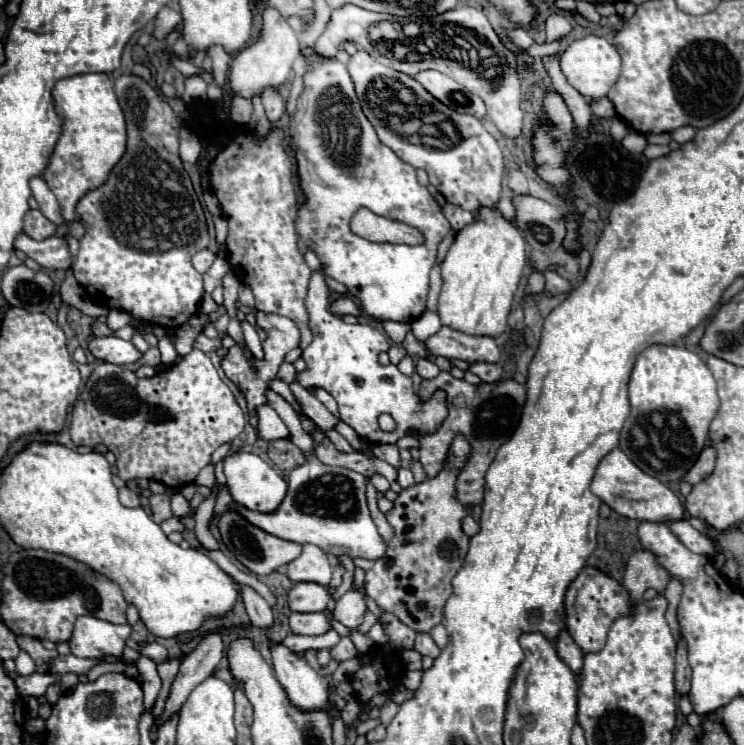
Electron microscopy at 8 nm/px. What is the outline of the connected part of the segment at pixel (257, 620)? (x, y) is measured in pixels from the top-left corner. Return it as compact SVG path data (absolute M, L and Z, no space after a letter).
M242 587L242 599L244 599L246 611L248 611L250 621L252 621L254 627L266 629L266 627L272 627L274 625L274 615L272 615L270 605L254 589Z

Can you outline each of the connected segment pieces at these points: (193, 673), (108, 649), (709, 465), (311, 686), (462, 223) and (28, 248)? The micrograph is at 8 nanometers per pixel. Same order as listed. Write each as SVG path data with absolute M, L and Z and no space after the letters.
M210 633L208 637L204 637L200 641L200 645L186 655L180 661L180 669L178 675L174 677L172 685L170 685L170 695L166 697L166 705L164 705L164 713L160 719L156 719L156 725L162 725L164 721L168 721L172 715L180 713L184 701L188 699L190 691L200 685L206 677L212 675L212 671L216 669L216 665L222 659L222 639L216 633Z
M78 617L74 637L68 641L76 657L122 657L130 625L114 625L96 617Z
M706 447L706 449L700 453L698 461L692 465L692 469L684 475L684 481L688 481L690 485L700 483L702 479L706 479L706 477L712 473L712 469L714 469L714 461L716 461L716 453L714 453L714 449L712 449L712 447Z
M272 647L274 673L290 703L300 711L322 711L328 703L328 683L302 657L284 647Z
M446 205L444 209L444 215L446 215L446 219L450 221L450 225L452 225L452 229L458 233L462 227L466 227L466 225L470 225L470 223L474 223L474 215L470 213L470 211L464 211L464 209L458 209L456 205Z
M18 233L18 237L14 239L14 249L20 249L44 269L66 271L72 265L68 243L62 237L48 237L48 241L36 241L26 233Z

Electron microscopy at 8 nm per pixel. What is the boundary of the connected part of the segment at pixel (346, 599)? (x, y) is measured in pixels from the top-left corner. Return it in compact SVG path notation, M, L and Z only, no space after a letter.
M356 569L354 571L354 587L336 601L334 615L346 627L356 629L362 623L366 609L368 607L366 607L366 593L364 593L364 571Z

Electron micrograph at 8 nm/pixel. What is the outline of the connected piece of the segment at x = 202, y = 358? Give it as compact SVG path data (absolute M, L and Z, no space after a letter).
M192 349L182 359L182 363L178 363L176 367L168 367L150 379L138 379L130 369L120 365L100 363L92 371L86 389L82 391L72 411L70 437L76 447L94 447L98 443L106 445L114 453L118 477L124 481L142 477L160 481L172 489L180 489L188 483L194 483L194 477L200 473L200 469L210 463L212 453L222 443L234 441L244 431L246 421L248 419L240 409L236 395L220 379L210 357L200 349Z

